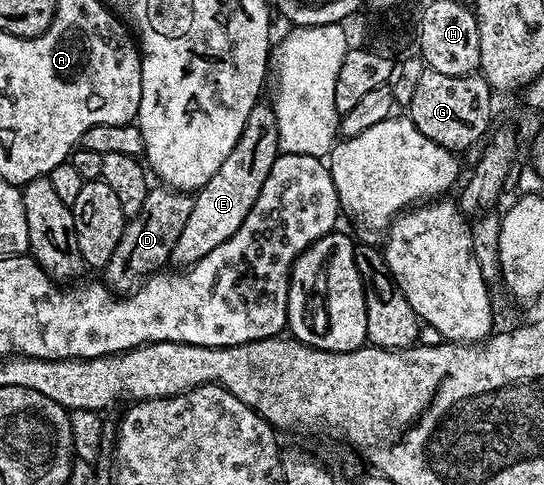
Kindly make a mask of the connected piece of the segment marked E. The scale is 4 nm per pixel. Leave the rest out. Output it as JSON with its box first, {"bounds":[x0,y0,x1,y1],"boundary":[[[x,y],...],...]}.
{"bounds":[169,102,279,266],"boundary":[[[259,102],[252,114],[248,114],[248,122],[244,122],[244,130],[240,138],[236,138],[236,146],[232,146],[232,154],[220,162],[220,170],[216,170],[194,196],[192,214],[188,214],[188,222],[184,222],[184,230],[180,230],[180,238],[176,238],[176,246],[172,246],[169,263],[174,266],[195,264],[204,254],[212,254],[220,242],[228,242],[228,238],[244,226],[244,218],[248,218],[248,210],[252,210],[256,198],[260,198],[260,190],[264,190],[264,182],[279,155],[276,114],[269,103]]]}

